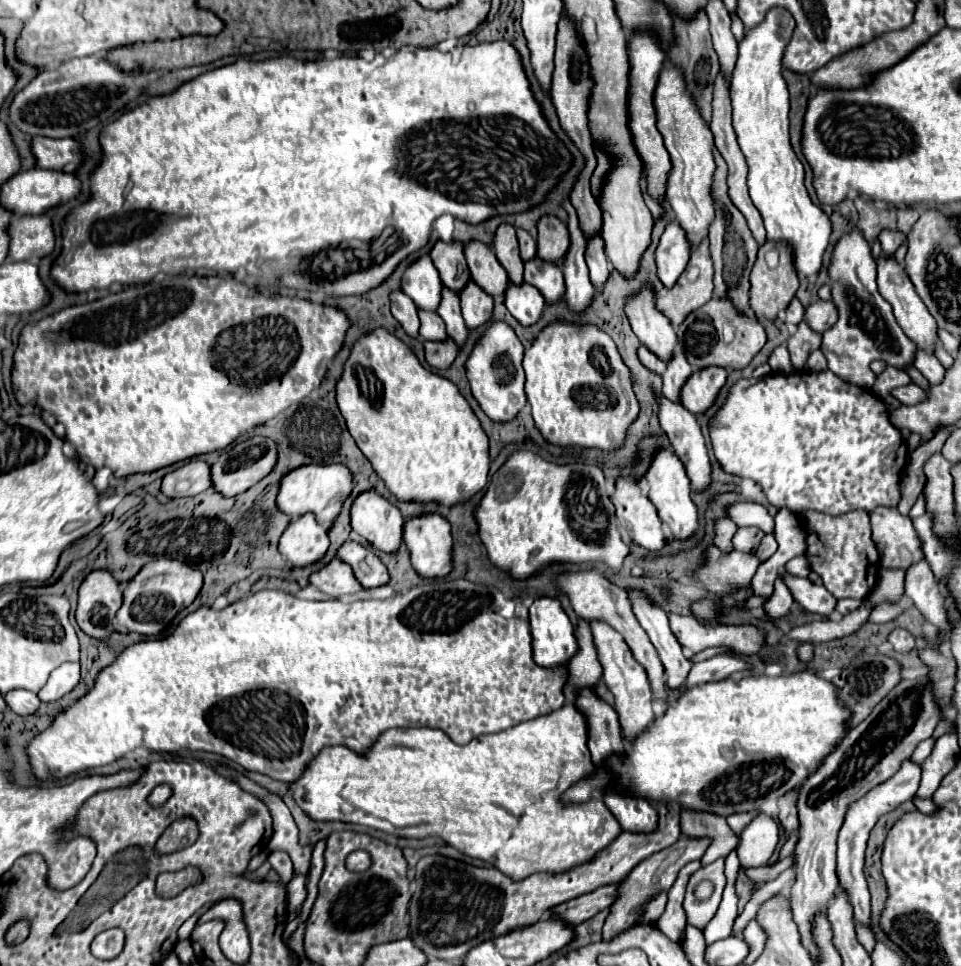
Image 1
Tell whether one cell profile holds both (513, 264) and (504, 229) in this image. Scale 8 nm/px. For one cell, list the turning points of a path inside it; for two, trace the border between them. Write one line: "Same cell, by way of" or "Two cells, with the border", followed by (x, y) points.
Same cell, by way of (509, 257)

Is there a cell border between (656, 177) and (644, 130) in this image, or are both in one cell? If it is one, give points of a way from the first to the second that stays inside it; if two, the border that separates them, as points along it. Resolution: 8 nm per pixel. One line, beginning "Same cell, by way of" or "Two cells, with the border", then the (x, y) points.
Same cell, by way of (660, 154)

